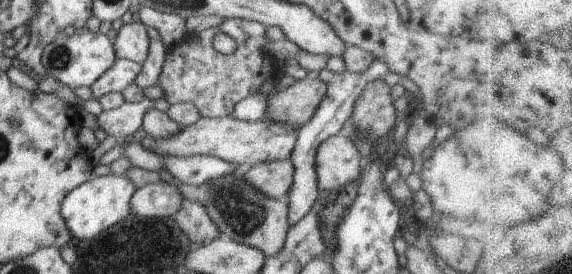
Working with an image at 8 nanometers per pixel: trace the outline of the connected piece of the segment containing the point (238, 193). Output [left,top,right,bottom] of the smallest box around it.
[177,164,290,258]

